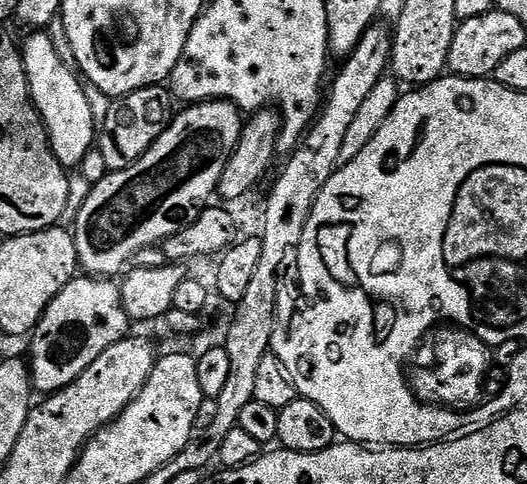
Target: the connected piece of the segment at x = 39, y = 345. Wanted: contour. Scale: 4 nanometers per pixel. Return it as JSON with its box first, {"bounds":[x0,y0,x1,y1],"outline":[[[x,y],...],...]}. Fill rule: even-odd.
{"bounds":[30,274,132,394],"outline":[[[89,274],[69,280],[46,308],[30,340],[30,379],[42,394],[53,394],[67,388],[108,346],[127,339],[132,321],[122,301],[122,289],[113,279],[95,278]]]}

